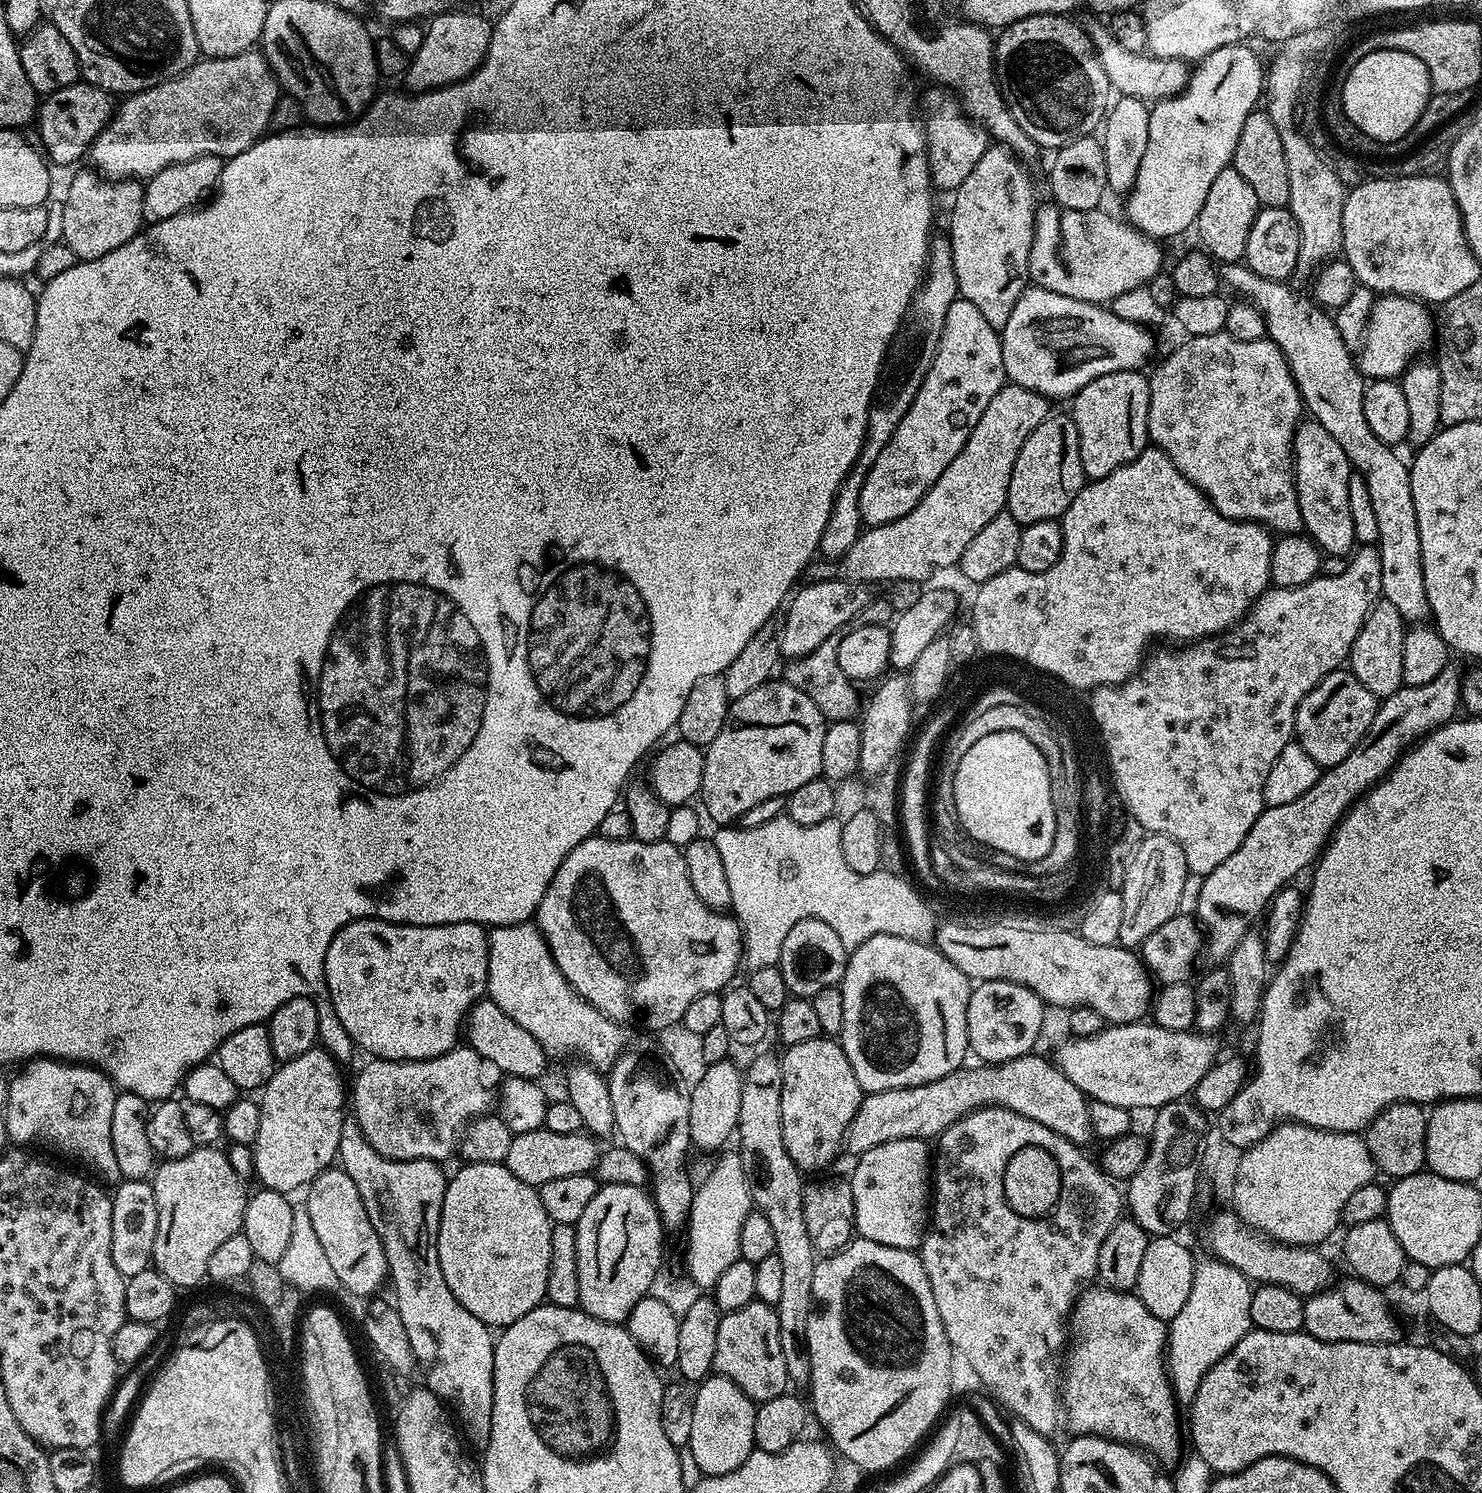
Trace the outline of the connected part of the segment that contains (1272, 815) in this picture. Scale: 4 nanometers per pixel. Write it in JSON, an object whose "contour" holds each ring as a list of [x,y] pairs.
{"contour":[[[1449,662],[1438,678],[1422,682],[1422,686],[1405,684],[1394,694],[1383,697],[1374,714],[1374,722],[1370,722],[1370,730],[1366,730],[1358,746],[1354,746],[1342,762],[1323,769],[1318,782],[1314,782],[1302,798],[1294,798],[1294,802],[1286,802],[1286,806],[1265,807],[1254,826],[1250,826],[1250,834],[1242,838],[1242,846],[1238,846],[1222,866],[1203,877],[1194,916],[1204,934],[1206,956],[1220,962],[1227,961],[1234,946],[1238,946],[1255,925],[1252,923],[1263,917],[1276,891],[1289,887],[1303,868],[1308,870],[1315,865],[1353,804],[1375,788],[1416,741],[1423,740],[1428,733],[1441,728],[1457,715],[1456,710],[1461,707],[1464,673],[1463,667]]]}

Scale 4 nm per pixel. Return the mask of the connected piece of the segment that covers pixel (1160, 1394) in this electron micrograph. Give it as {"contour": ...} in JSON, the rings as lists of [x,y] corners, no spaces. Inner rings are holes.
{"contour":[[[1088,1286],[1072,1309],[1070,1336],[1076,1341],[1062,1372],[1062,1408],[1069,1433],[1106,1436],[1143,1450],[1161,1465],[1179,1464],[1181,1409],[1168,1378],[1168,1324],[1154,1318],[1132,1292]]]}

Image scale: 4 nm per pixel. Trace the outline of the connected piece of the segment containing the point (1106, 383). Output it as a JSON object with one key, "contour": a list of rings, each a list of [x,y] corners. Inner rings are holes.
{"contour":[[[1130,369],[1102,374],[1082,387],[1071,398],[1070,405],[1072,421],[1078,426],[1078,454],[1088,480],[1106,478],[1106,474],[1134,462],[1149,447],[1150,386],[1143,371]]]}

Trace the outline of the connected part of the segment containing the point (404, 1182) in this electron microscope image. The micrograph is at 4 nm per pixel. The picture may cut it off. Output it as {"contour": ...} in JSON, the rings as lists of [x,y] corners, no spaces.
{"contour":[[[352,1114],[345,1115],[344,1118],[338,1164],[339,1167],[344,1169],[346,1174],[350,1174],[354,1186],[358,1186],[358,1194],[362,1194],[362,1206],[366,1206],[366,1214],[370,1214],[370,1222],[374,1225],[374,1230],[378,1230],[378,1238],[382,1242],[384,1253],[388,1259],[390,1288],[392,1284],[393,1290],[396,1291],[396,1297],[394,1297],[396,1310],[401,1315],[402,1323],[406,1328],[406,1335],[410,1340],[410,1346],[412,1347],[413,1354],[416,1356],[419,1375],[424,1375],[423,1383],[439,1400],[443,1400],[445,1405],[450,1409],[451,1415],[454,1417],[463,1439],[469,1445],[472,1443],[477,1450],[487,1448],[490,1442],[492,1419],[494,1418],[494,1350],[496,1349],[494,1332],[489,1325],[484,1324],[478,1318],[474,1318],[474,1314],[470,1314],[470,1310],[466,1310],[466,1306],[462,1306],[462,1302],[458,1302],[458,1298],[454,1298],[454,1294],[450,1294],[450,1286],[446,1286],[446,1278],[442,1278],[442,1266],[438,1262],[436,1239],[438,1238],[438,1226],[440,1225],[440,1215],[442,1214],[442,1198],[444,1197],[446,1172],[444,1176],[443,1170],[440,1169],[443,1167],[434,1160],[391,1160],[382,1154],[378,1154],[378,1150],[374,1150],[374,1146],[370,1146],[368,1139],[364,1136],[363,1130],[360,1129],[359,1119]]]}

